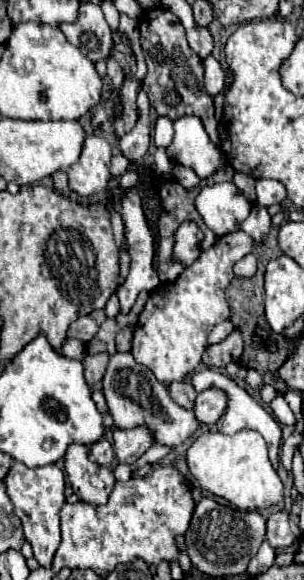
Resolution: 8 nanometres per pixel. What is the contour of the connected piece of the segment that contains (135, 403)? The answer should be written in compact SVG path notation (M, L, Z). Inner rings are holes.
M115 353L109 359L109 367L103 377L103 393L107 397L113 421L119 429L133 429L133 427L145 425L153 433L155 443L159 443L159 445L177 447L185 439L189 439L195 433L195 429L199 427L199 421L195 421L195 413L191 413L191 409L184 409L177 405L169 396L167 387L155 379L151 369L139 365L131 353ZM139 379L141 379L141 383L145 381L145 385L151 387L151 395L147 395L147 399L139 397L139 395L133 397L131 395L133 391L129 391L129 385Z

